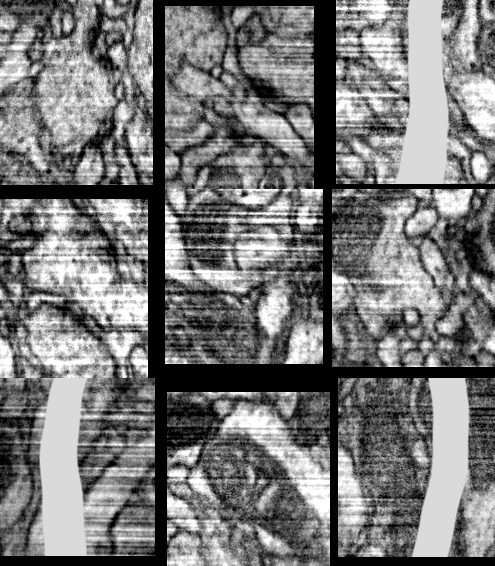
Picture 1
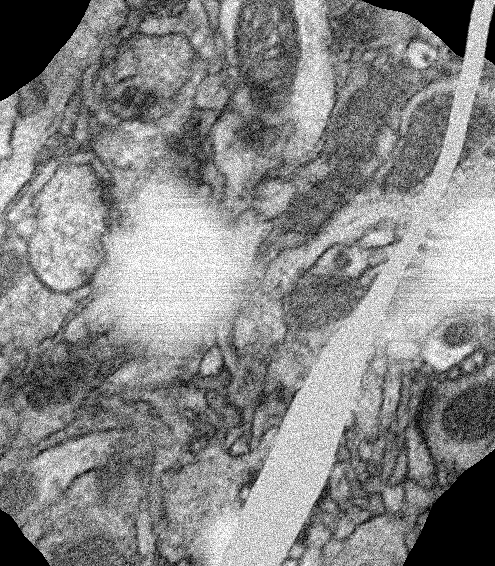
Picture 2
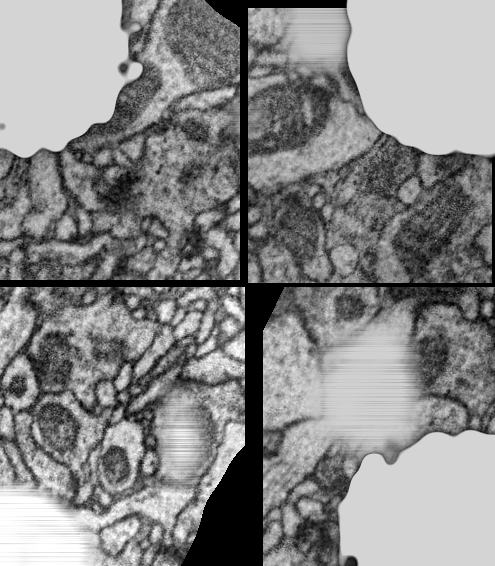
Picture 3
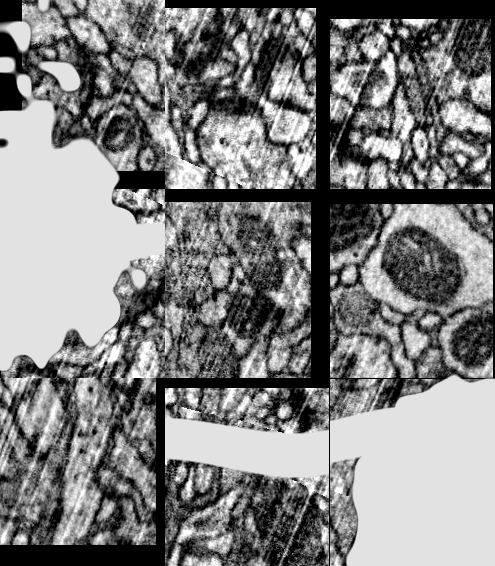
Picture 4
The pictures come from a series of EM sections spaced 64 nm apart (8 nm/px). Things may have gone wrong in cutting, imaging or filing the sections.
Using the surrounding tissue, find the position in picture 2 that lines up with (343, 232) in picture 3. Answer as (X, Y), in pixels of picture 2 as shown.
(396, 61)

